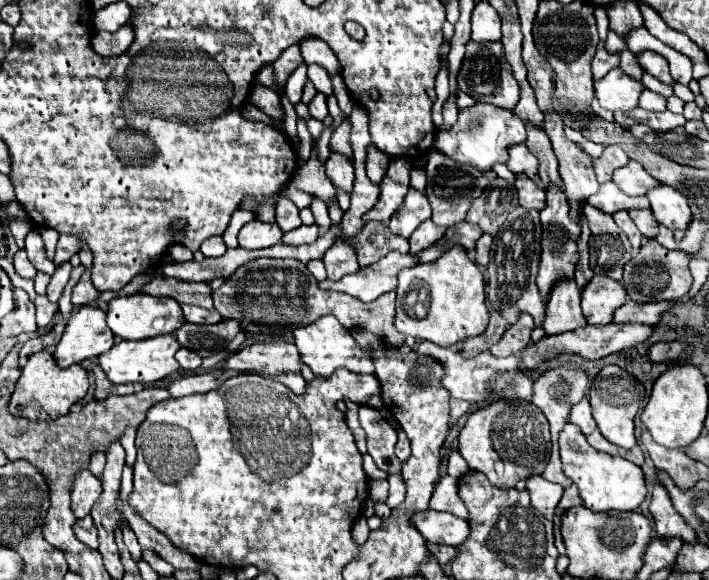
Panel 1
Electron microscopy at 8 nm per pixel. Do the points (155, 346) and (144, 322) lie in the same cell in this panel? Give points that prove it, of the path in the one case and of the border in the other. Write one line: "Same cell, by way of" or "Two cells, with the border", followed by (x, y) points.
Two cells, with the border (116, 340), (141, 341), (142, 339), (149, 339), (150, 337), (157, 337), (165, 334), (174, 334)

